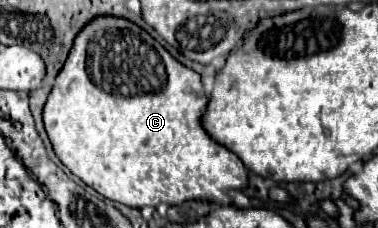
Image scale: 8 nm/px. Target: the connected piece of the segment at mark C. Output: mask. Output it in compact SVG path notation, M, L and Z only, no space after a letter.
M105 16L103 20L95 20L95 24L89 24L89 28L83 28L83 32L79 32L79 36L75 38L75 48L71 48L71 56L67 58L67 62L65 62L63 70L59 72L59 76L55 78L55 88L51 90L51 96L47 98L47 104L45 104L45 110L43 110L43 122L45 122L49 140L55 148L55 152L57 152L59 160L77 178L81 178L87 186L91 186L93 190L97 190L101 196L105 196L109 200L121 202L129 208L143 208L143 206L157 208L161 202L169 204L169 206L179 206L187 200L203 200L203 202L221 204L221 206L235 206L229 192L247 188L249 178L247 178L245 166L241 164L237 154L233 154L231 150L227 150L221 144L213 142L205 134L205 130L201 128L201 112L203 112L205 104L207 104L207 94L203 92L201 76L197 72L193 72L191 68L179 64L159 42L155 42L145 30L141 30L133 22L123 20L123 18Z

